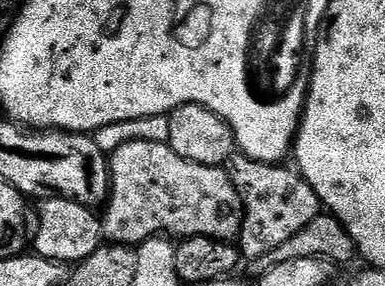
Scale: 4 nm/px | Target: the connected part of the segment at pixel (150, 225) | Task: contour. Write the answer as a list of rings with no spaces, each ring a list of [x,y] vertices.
[[[132,140],[132,144],[124,144],[116,148],[114,154],[109,155],[110,164],[110,197],[101,215],[102,233],[114,244],[141,244],[150,238],[162,235],[173,236],[175,239],[184,238],[221,238],[223,240],[237,239],[242,230],[242,200],[232,184],[229,173],[220,166],[205,166],[196,164],[192,160],[184,160],[184,156],[176,156],[176,152],[165,142],[149,142],[148,140]]]

